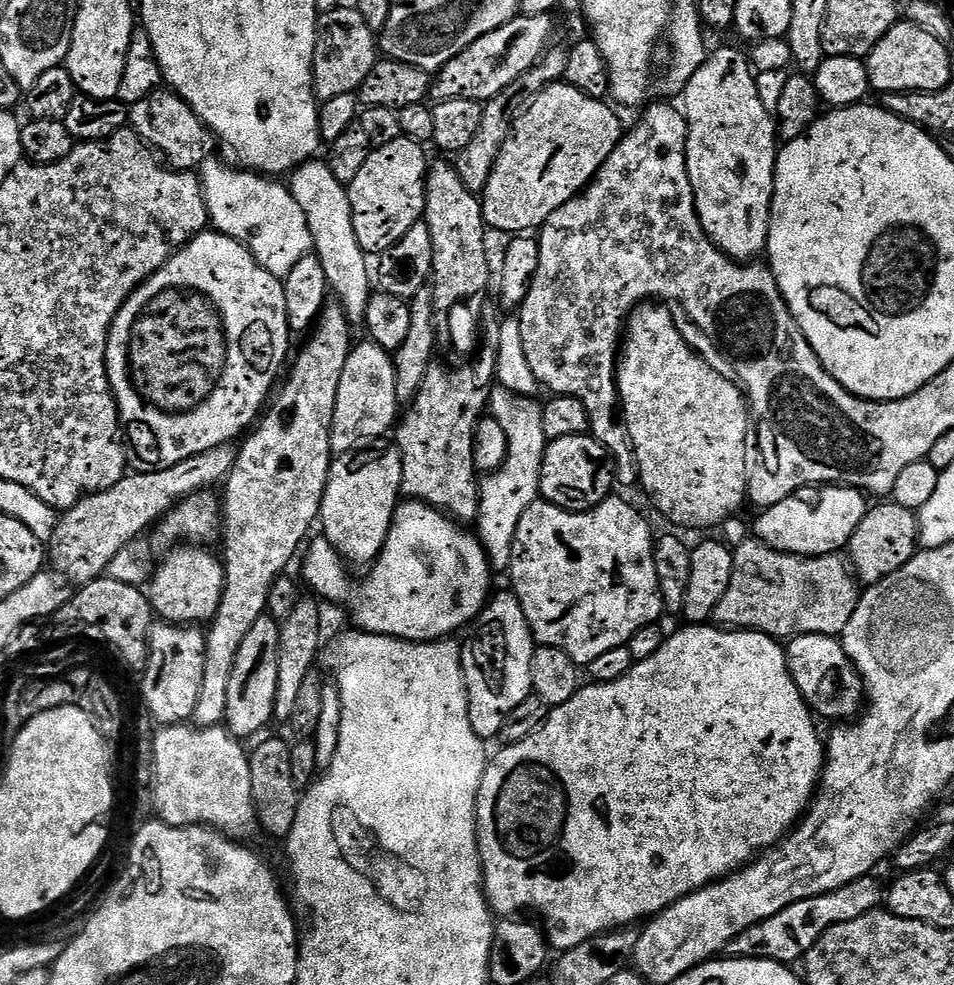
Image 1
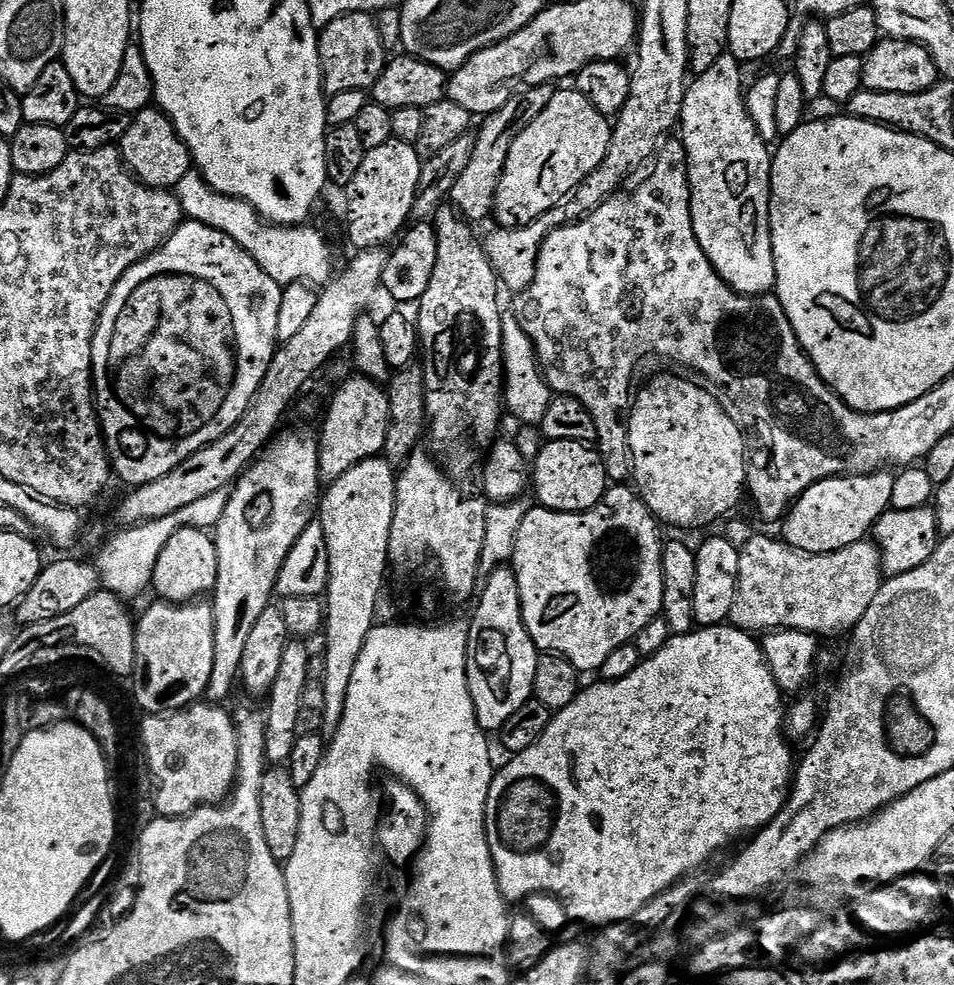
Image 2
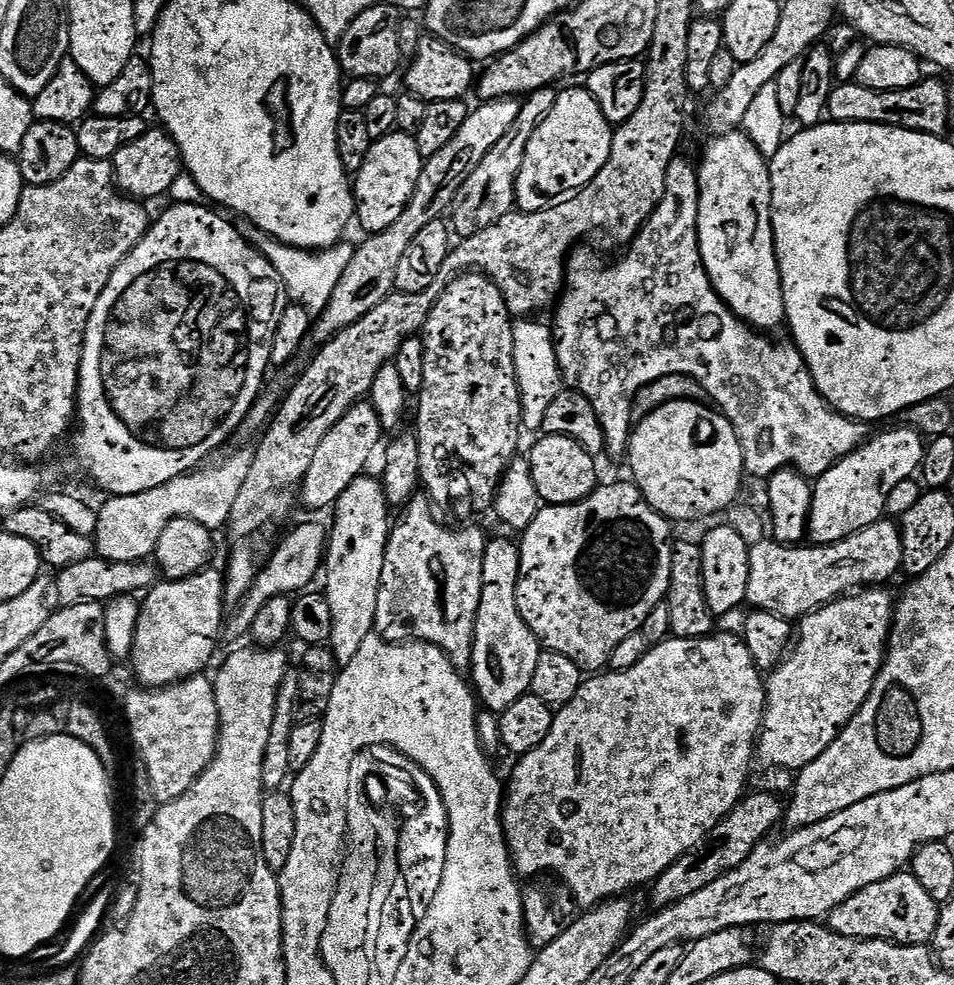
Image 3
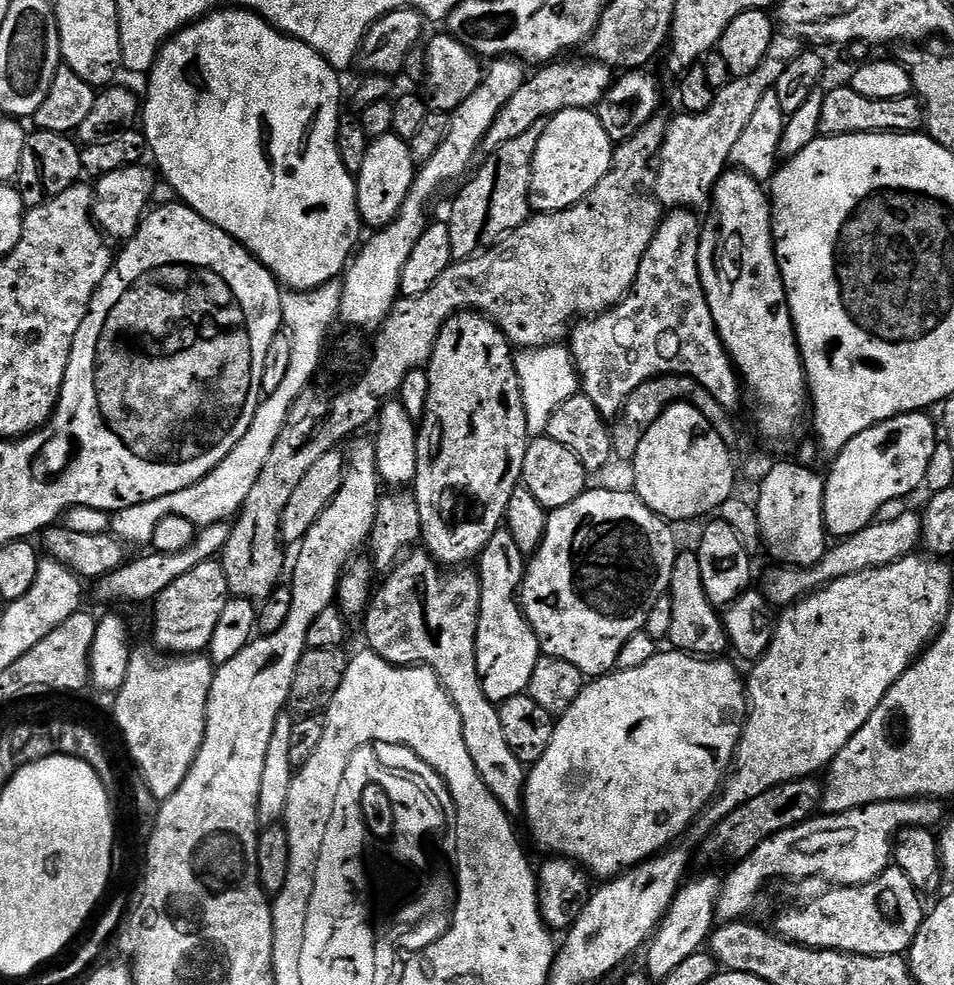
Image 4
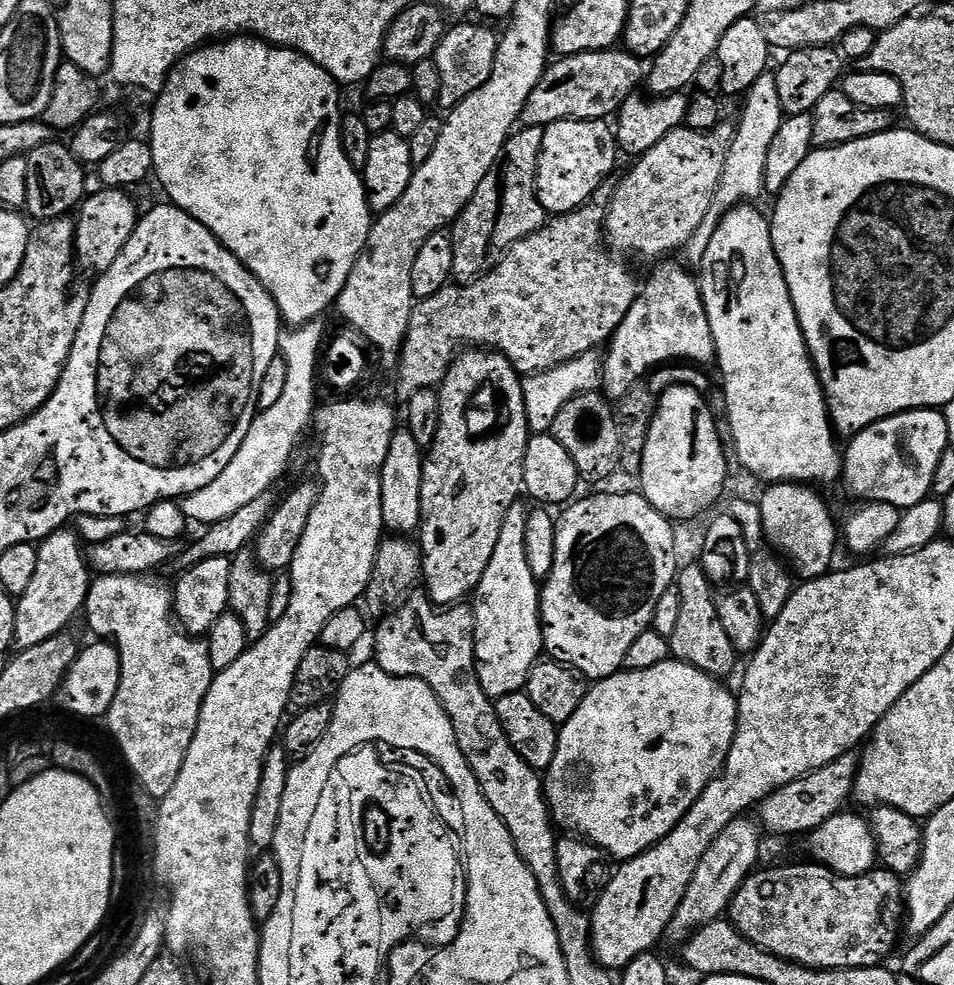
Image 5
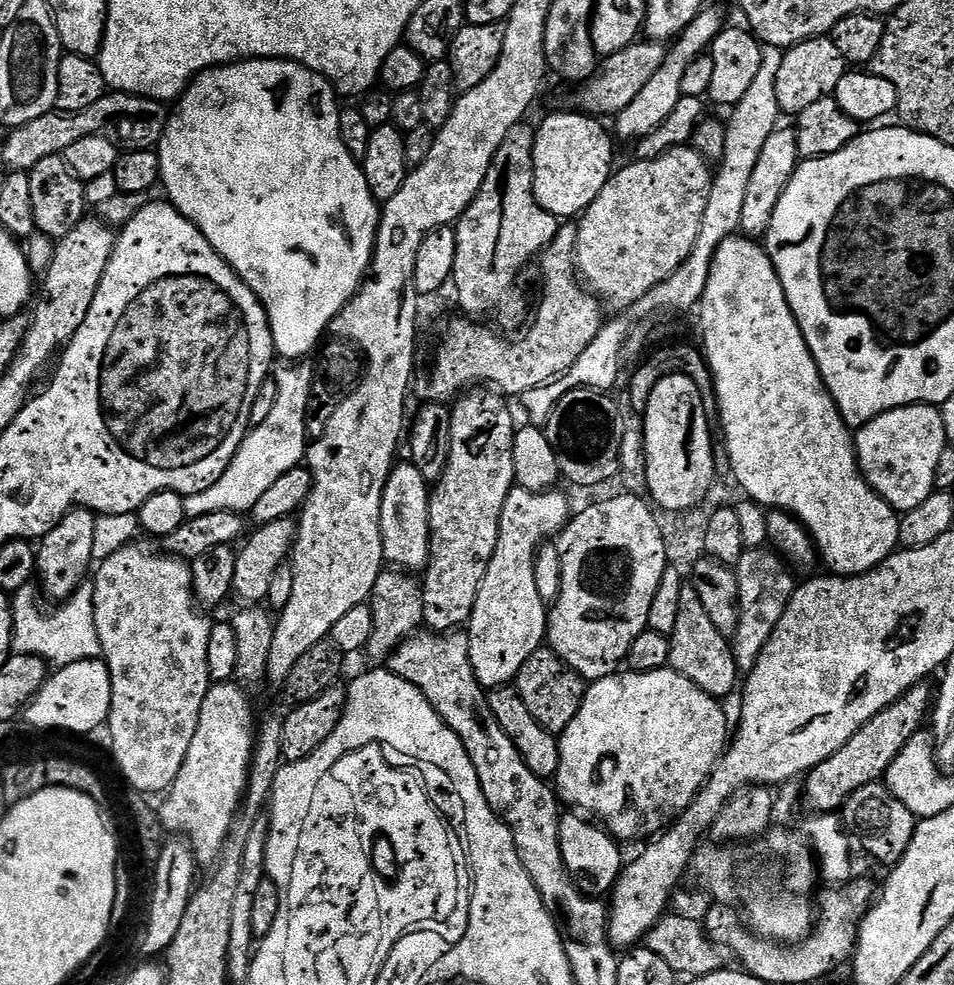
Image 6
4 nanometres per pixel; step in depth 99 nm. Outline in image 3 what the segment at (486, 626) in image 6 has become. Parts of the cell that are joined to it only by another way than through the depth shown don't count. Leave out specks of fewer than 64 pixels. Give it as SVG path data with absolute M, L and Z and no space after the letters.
M489 539L484 545L482 562L482 602L476 615L470 680L479 703L493 714L505 712L518 698L529 695L534 666L542 645L526 626L516 601L520 577L520 546L513 540Z

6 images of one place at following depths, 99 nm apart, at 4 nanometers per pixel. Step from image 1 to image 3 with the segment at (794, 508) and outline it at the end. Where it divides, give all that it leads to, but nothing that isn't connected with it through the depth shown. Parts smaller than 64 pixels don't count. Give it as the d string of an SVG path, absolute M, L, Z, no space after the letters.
M903 427L892 428L881 436L873 435L815 481L807 529L813 545L842 542L842 538L850 538L850 534L878 522L886 512L886 490L917 475L926 440L915 428Z

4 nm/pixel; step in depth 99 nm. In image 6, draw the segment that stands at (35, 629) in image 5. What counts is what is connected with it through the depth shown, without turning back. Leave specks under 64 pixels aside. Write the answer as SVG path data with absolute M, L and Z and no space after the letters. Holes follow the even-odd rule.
M73 508L67 512L45 536L39 537L36 548L36 571L43 595L52 602L70 599L81 584L89 579L94 561L94 522L97 513L90 508ZM88 567L89 572L88 572ZM44 587L44 588L43 588ZM48 595L48 596L47 596Z

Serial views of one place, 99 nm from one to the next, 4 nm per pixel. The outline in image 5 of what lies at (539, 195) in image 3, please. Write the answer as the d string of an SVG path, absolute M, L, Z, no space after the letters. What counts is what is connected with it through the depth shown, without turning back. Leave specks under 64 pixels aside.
M559 120L544 129L536 163L536 197L545 213L572 212L589 203L616 164L618 145L613 129L603 120Z

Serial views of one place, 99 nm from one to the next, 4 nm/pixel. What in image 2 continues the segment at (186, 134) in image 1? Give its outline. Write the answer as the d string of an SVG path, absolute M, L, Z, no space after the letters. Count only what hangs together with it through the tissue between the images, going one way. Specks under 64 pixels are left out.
M156 106L146 107L129 119L128 129L120 137L118 147L129 172L147 188L175 190L178 182L194 168L190 150L182 142L178 130L174 130L168 115Z

